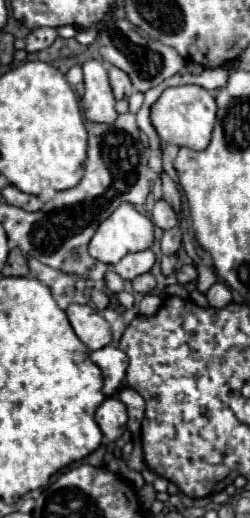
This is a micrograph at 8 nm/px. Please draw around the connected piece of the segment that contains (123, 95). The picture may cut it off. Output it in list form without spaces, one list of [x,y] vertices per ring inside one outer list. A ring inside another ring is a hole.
[[[108,65],[108,77],[110,77],[110,87],[116,99],[128,99],[134,93],[134,87],[128,79],[128,75],[124,71],[120,71],[118,67]]]

